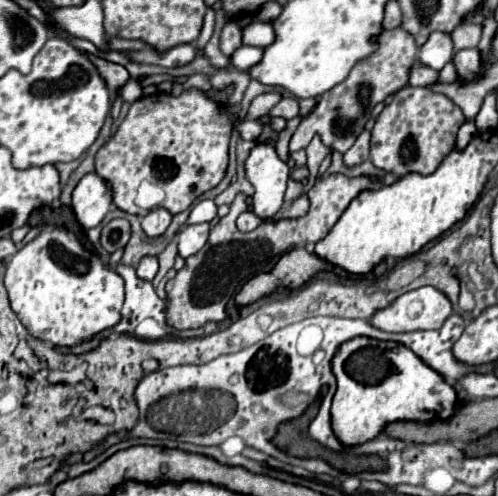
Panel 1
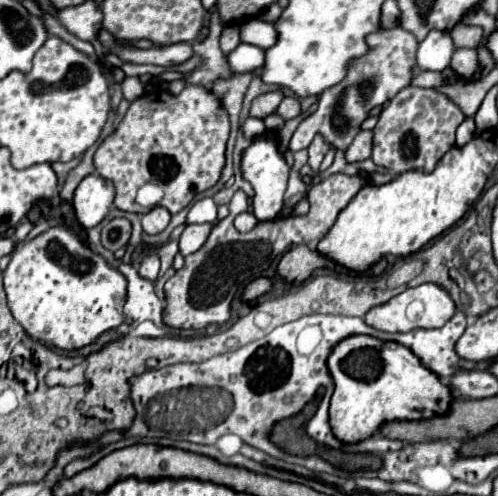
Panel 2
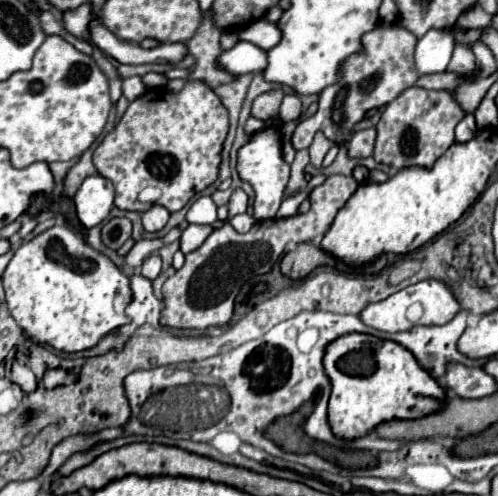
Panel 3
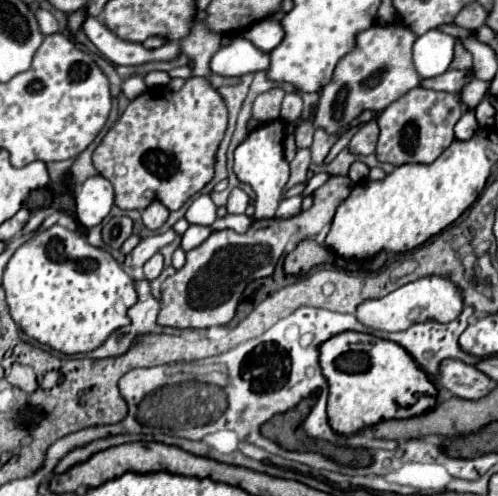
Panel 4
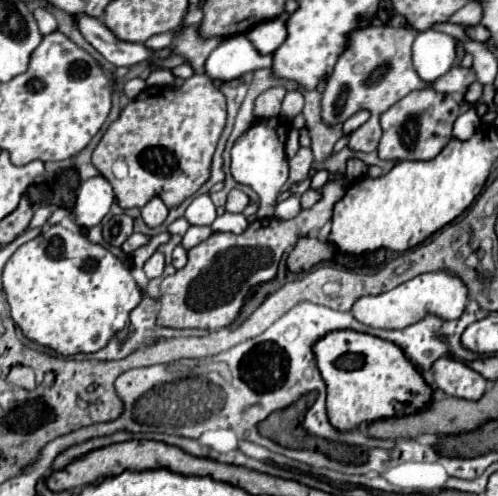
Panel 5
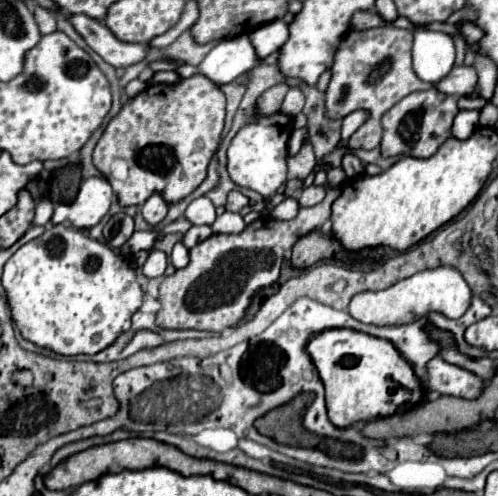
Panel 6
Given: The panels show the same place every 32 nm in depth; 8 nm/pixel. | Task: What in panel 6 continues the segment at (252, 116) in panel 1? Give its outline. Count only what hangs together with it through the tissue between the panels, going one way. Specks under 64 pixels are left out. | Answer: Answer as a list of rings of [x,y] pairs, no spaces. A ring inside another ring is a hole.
[[[278,84],[278,86],[266,90],[258,98],[258,110],[256,110],[256,114],[264,114],[264,116],[276,114],[280,110],[280,104],[282,104],[286,92],[288,92],[288,86],[286,84]]]

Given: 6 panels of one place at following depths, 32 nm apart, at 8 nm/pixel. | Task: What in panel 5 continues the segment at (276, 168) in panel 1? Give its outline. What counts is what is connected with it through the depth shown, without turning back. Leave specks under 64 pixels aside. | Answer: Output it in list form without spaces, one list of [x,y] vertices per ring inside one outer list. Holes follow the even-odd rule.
[[[282,116],[270,120],[258,120],[252,124],[246,134],[232,148],[232,166],[230,172],[238,184],[250,186],[258,194],[258,212],[256,218],[272,218],[278,204],[278,194],[288,180],[288,160],[284,154],[284,142],[292,122]]]

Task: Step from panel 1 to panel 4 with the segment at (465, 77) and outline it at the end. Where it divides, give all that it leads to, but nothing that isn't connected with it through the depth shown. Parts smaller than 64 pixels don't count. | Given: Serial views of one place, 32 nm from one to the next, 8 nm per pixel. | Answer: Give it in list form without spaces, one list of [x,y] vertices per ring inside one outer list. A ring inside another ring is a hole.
[[[456,42],[456,50],[454,50],[454,60],[450,64],[452,70],[472,70],[472,54],[462,46],[462,42]]]

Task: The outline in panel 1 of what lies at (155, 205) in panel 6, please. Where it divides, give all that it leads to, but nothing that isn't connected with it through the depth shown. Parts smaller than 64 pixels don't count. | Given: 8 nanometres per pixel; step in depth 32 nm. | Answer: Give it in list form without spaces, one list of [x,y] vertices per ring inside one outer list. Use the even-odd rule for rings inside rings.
[[[154,208],[150,210],[144,218],[142,218],[142,230],[146,232],[146,236],[154,238],[154,236],[162,236],[166,232],[166,228],[172,222],[172,214],[164,208]]]

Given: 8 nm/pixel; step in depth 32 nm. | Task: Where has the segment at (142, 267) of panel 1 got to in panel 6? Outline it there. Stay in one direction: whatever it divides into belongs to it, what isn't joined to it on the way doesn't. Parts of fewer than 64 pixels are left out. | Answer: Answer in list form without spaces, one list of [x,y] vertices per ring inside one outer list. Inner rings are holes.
[[[152,250],[148,260],[144,262],[144,274],[146,278],[156,278],[162,276],[166,270],[166,254],[160,250]]]

